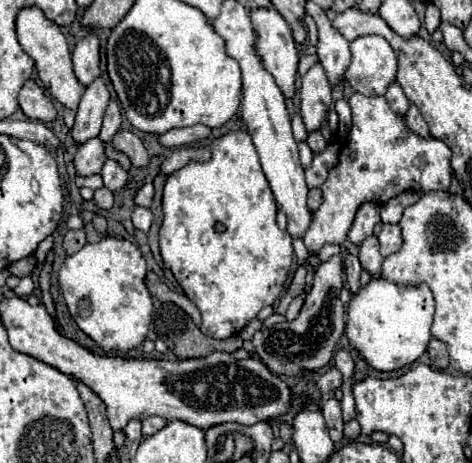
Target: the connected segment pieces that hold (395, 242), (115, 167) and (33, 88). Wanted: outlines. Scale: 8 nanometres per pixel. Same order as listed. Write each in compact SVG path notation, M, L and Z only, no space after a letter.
M383 224L379 234L377 234L377 240L379 240L381 256L389 256L389 254L397 252L401 248L401 242L403 242L399 224Z
M107 160L105 162L105 166L101 170L101 176L103 176L103 184L113 192L123 188L125 182L127 182L127 172L115 160Z
M27 80L19 92L19 106L23 114L31 120L53 122L57 118L57 110L53 102L45 96L45 92L37 86L37 82Z

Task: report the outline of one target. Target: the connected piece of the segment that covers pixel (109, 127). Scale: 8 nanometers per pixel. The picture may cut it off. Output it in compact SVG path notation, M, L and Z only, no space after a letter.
M111 100L103 118L103 128L99 132L99 138L105 142L111 142L111 138L119 132L119 128L121 128L121 108L115 100Z

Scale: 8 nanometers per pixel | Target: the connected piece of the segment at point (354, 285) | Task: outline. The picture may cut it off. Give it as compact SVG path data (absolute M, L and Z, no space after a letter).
M347 254L345 256L345 262L343 262L343 268L345 268L345 274L347 274L349 290L351 292L357 292L359 290L359 274L361 274L359 258L355 254Z

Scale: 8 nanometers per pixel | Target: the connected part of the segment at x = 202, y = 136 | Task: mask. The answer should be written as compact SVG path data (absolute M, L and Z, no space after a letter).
M195 124L189 128L173 128L157 136L161 146L167 148L181 148L181 146L191 146L197 144L197 140L207 140L211 136L211 130L205 124Z

